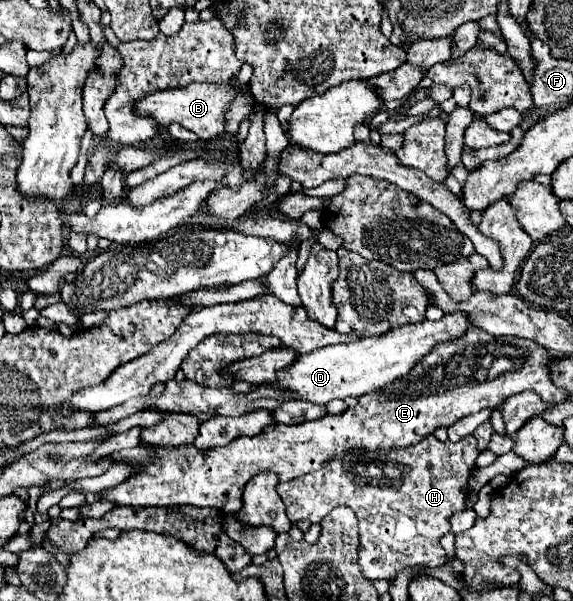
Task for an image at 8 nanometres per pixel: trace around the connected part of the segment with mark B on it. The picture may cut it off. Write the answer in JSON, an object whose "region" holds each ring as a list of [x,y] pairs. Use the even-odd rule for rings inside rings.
{"region":[[[236,77],[228,83],[190,83],[186,87],[178,89],[164,89],[152,95],[146,95],[136,103],[136,111],[140,115],[152,115],[160,125],[180,123],[186,129],[194,131],[200,139],[212,139],[224,133],[226,127],[226,113],[232,105],[232,101],[238,95],[248,95],[248,85],[234,85]]]}

